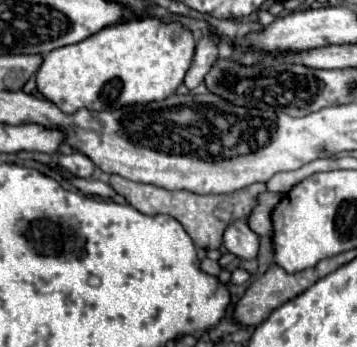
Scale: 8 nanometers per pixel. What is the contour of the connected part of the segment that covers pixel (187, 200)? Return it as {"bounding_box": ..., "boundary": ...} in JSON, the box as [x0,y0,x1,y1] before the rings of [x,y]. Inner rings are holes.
{"bounding_box":[109,174,265,250],"boundary":[[[113,174],[111,180],[109,180],[111,188],[125,196],[125,200],[137,208],[139,212],[143,214],[167,214],[167,216],[173,216],[177,222],[181,222],[181,226],[185,228],[185,232],[191,236],[191,240],[195,242],[195,246],[199,248],[205,248],[205,250],[213,250],[213,248],[219,248],[221,242],[223,242],[223,232],[225,228],[235,220],[235,212],[239,212],[239,218],[245,218],[247,214],[247,208],[245,208],[245,202],[251,202],[251,208],[255,206],[255,196],[265,192],[265,184],[251,184],[249,188],[243,188],[241,192],[231,192],[231,194],[225,194],[225,196],[197,196],[193,192],[169,192],[165,188],[157,188],[157,186],[151,186],[151,184],[141,184],[141,182],[131,182],[123,176],[117,176]],[[217,206],[229,206],[229,212],[231,216],[229,218],[217,218],[215,216],[215,210]]]}

